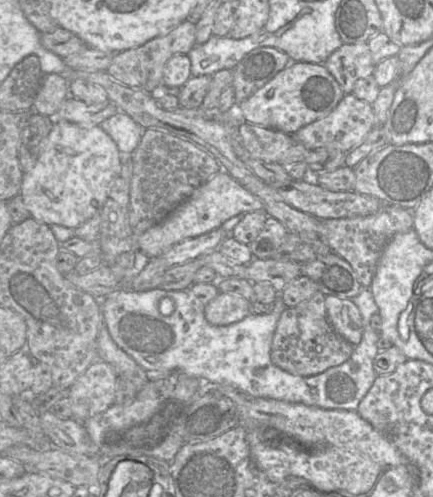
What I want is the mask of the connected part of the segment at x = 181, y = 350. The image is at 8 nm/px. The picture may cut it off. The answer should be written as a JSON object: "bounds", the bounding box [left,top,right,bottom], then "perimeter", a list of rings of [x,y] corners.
{"bounds":[102,287,379,410],"perimeter":[[[156,287],[147,291],[115,291],[102,299],[104,323],[114,342],[146,371],[168,373],[182,371],[202,381],[232,386],[254,398],[268,398],[301,403],[324,409],[356,410],[377,374],[373,360],[379,352],[379,331],[370,325],[371,316],[379,308],[370,288],[351,300],[358,307],[364,326],[362,339],[344,363],[320,374],[291,374],[271,361],[270,350],[277,322],[287,308],[280,295],[274,310],[268,314],[250,313],[244,319],[226,326],[211,325],[205,318],[203,304],[187,290],[168,291]]]}

